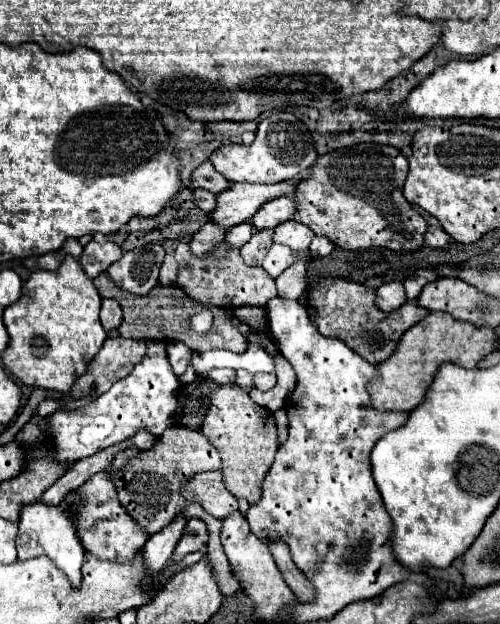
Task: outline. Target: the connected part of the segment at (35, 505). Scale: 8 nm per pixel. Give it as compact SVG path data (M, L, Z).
M32 502L22 506L20 510L20 522L18 522L18 538L16 538L16 548L18 548L18 560L28 560L34 556L48 556L66 576L74 586L80 586L82 572L80 566L84 562L84 548L76 532L76 520L74 514L64 508L64 506L50 506L44 502Z

